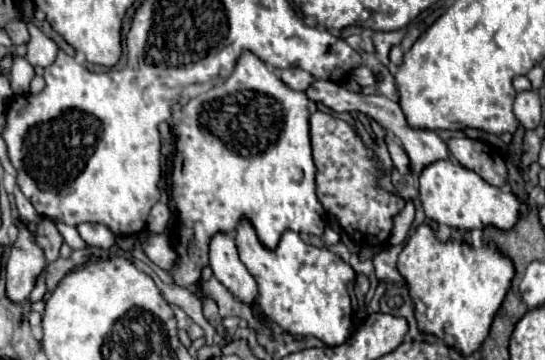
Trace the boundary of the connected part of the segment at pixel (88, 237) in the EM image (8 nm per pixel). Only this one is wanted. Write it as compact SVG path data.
M81 223L77 225L77 231L81 235L81 239L91 245L91 247L101 247L107 249L115 243L115 235L105 229L105 225L97 225L97 223Z

